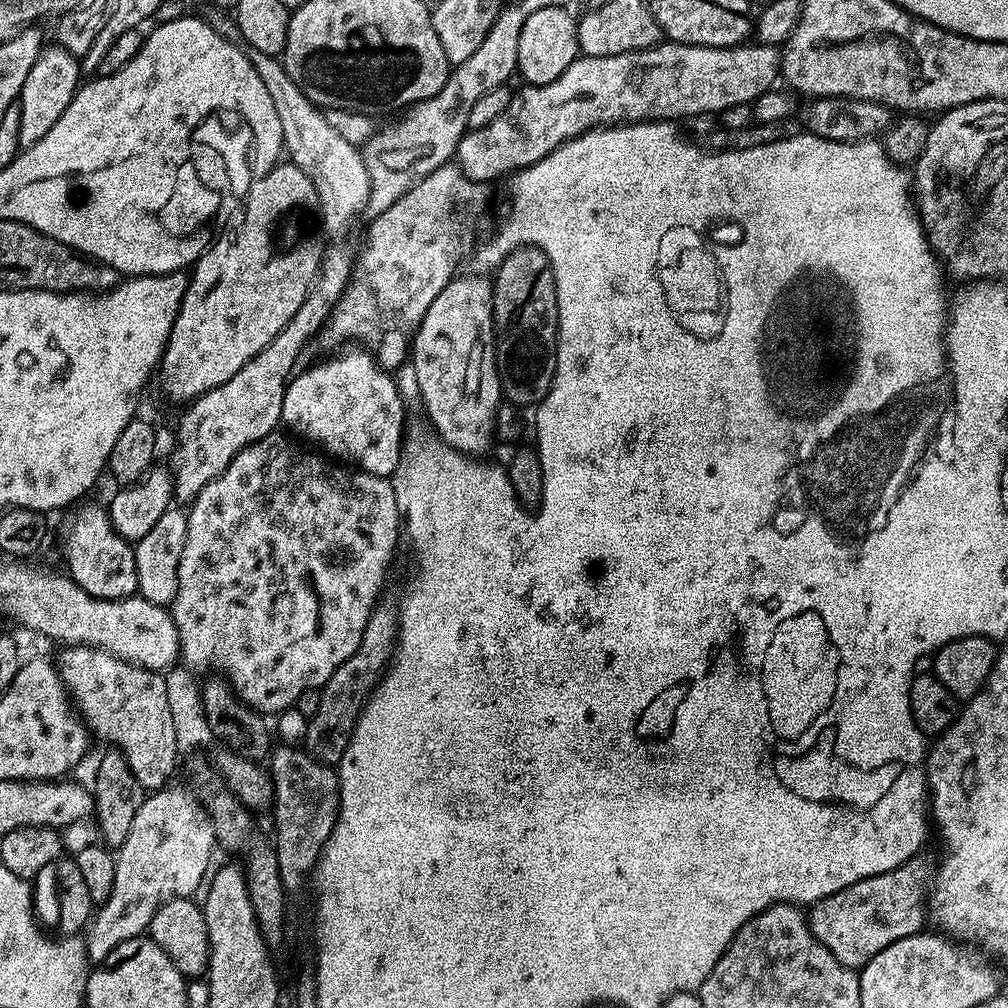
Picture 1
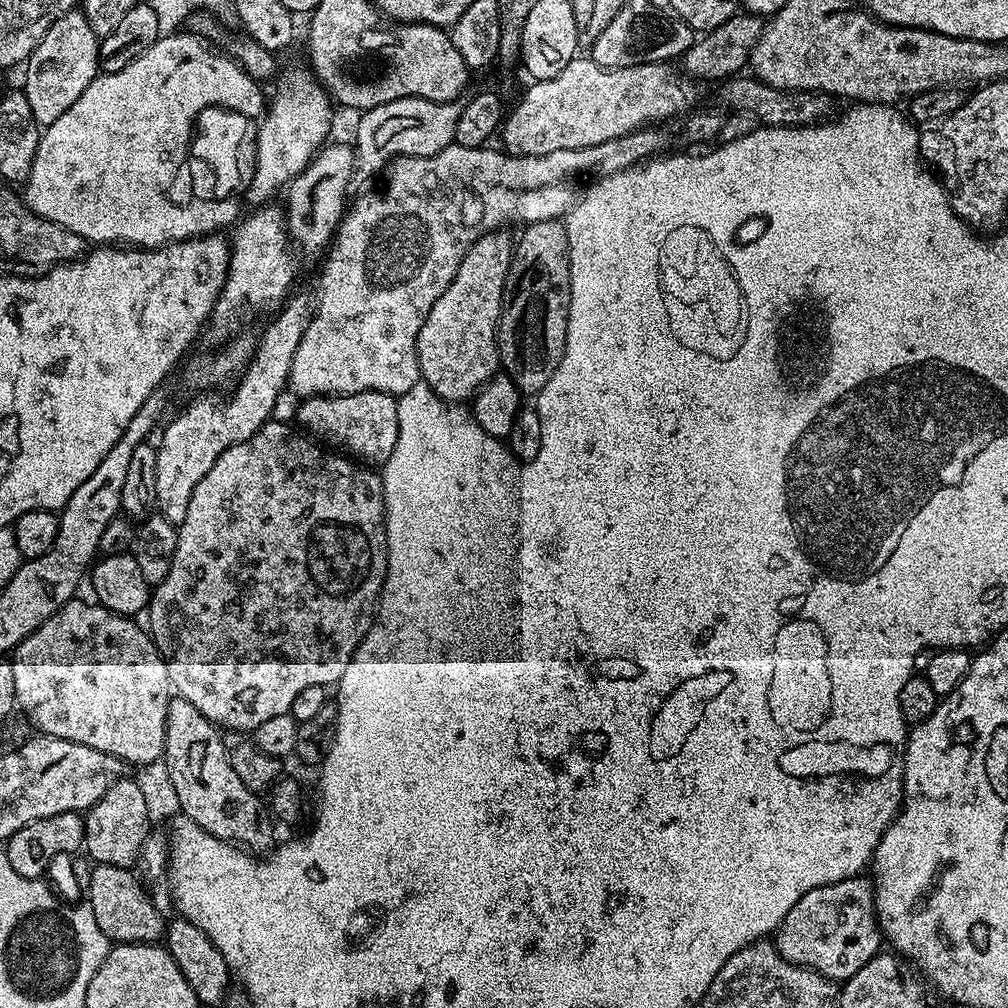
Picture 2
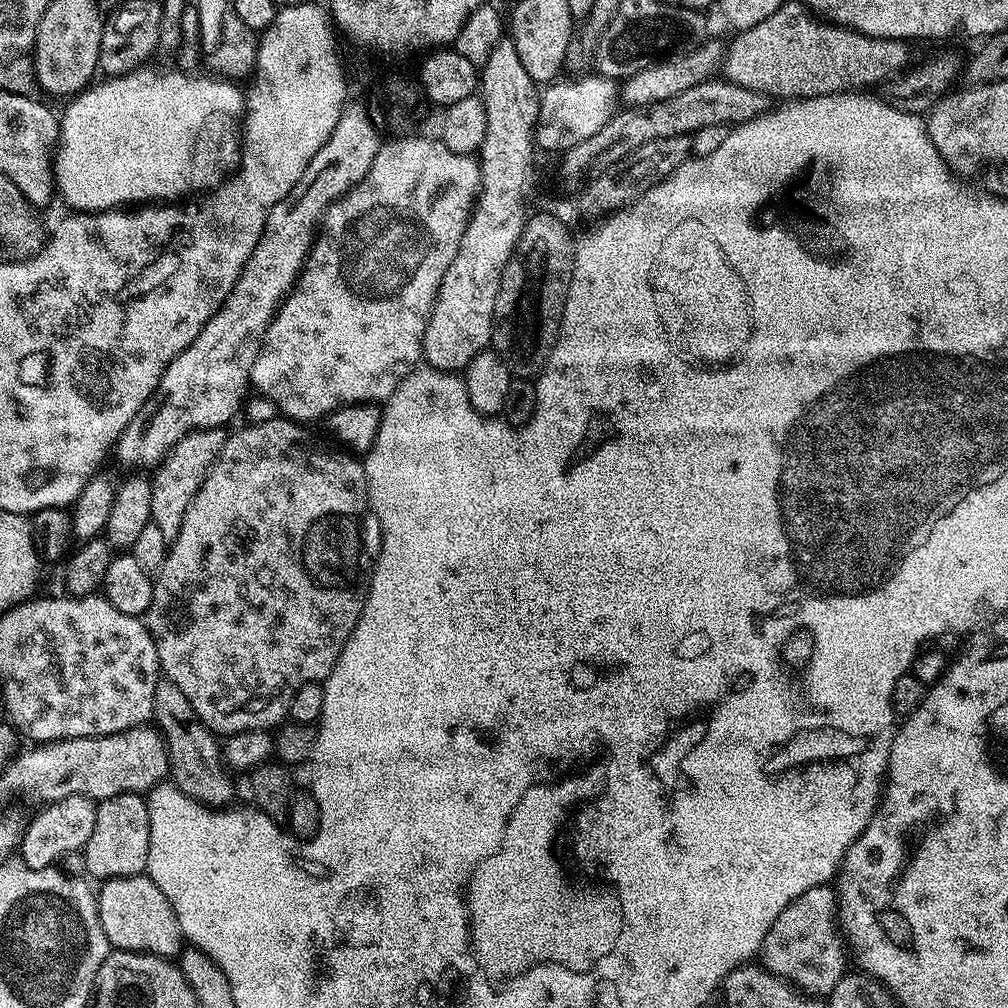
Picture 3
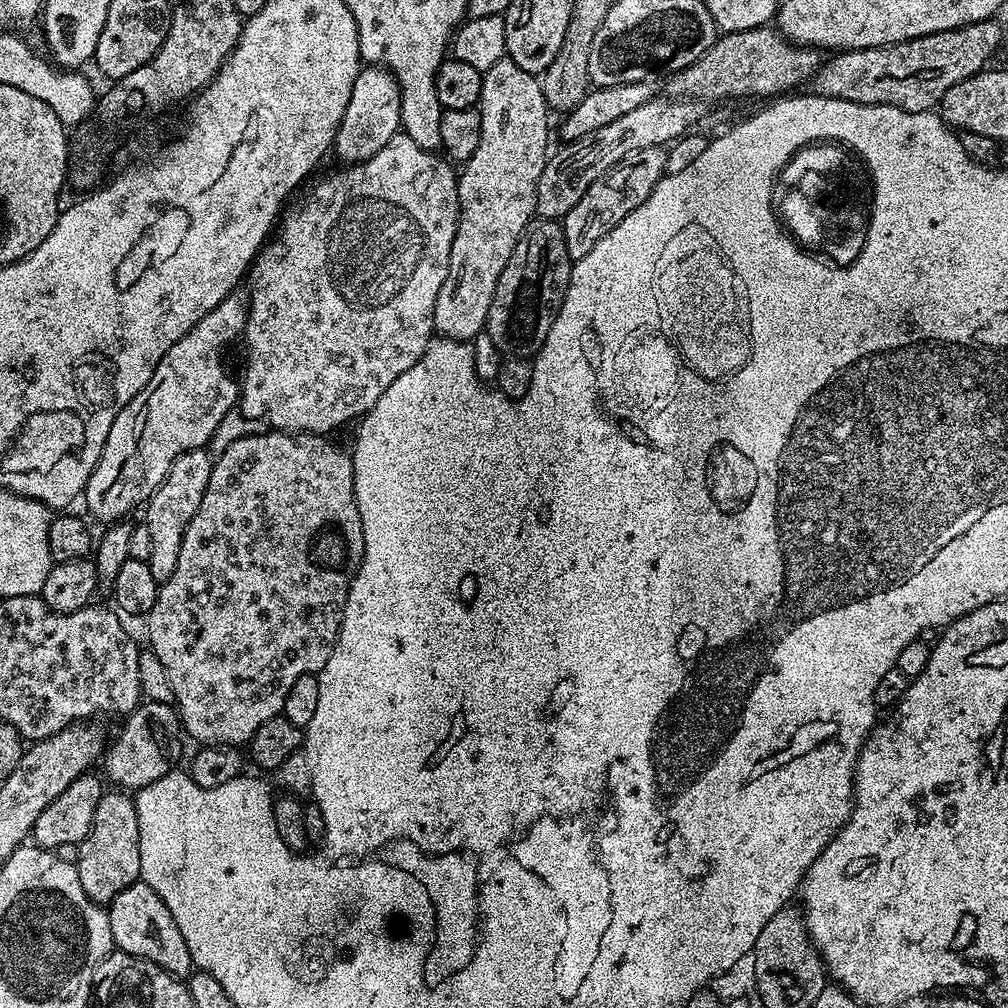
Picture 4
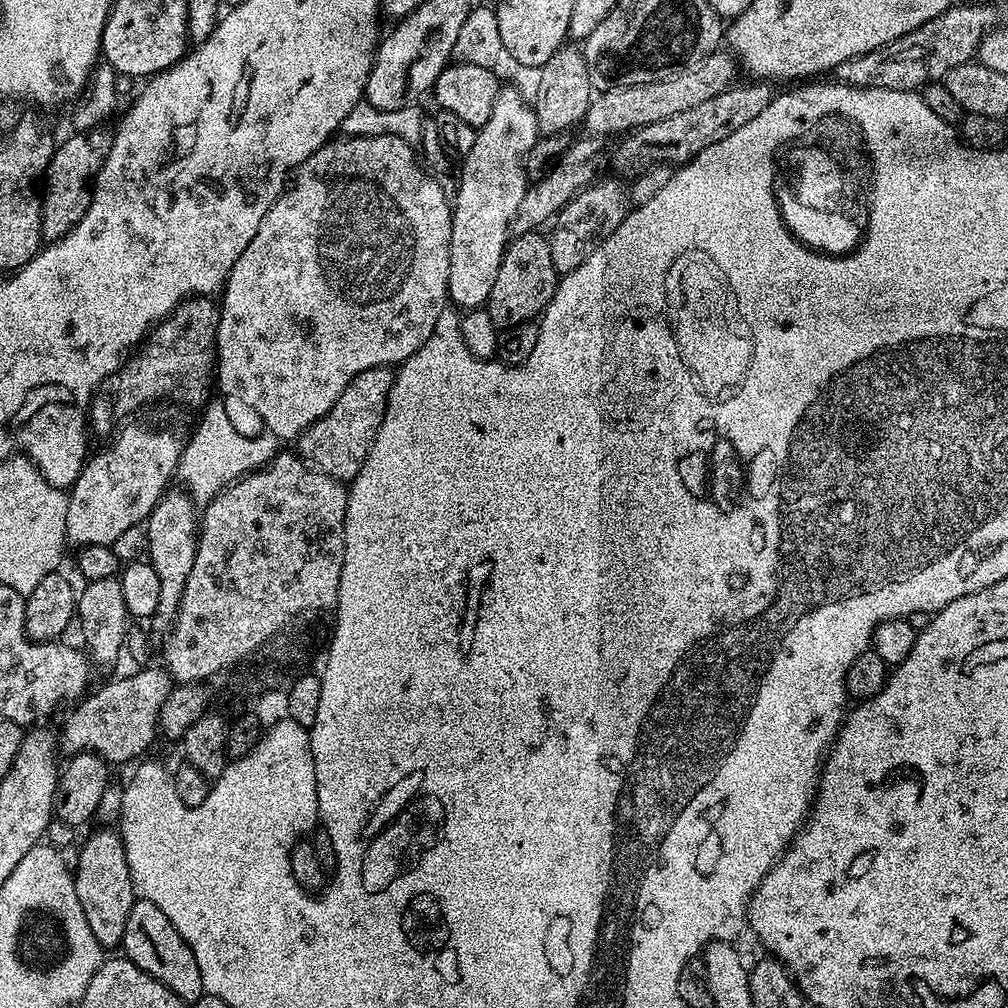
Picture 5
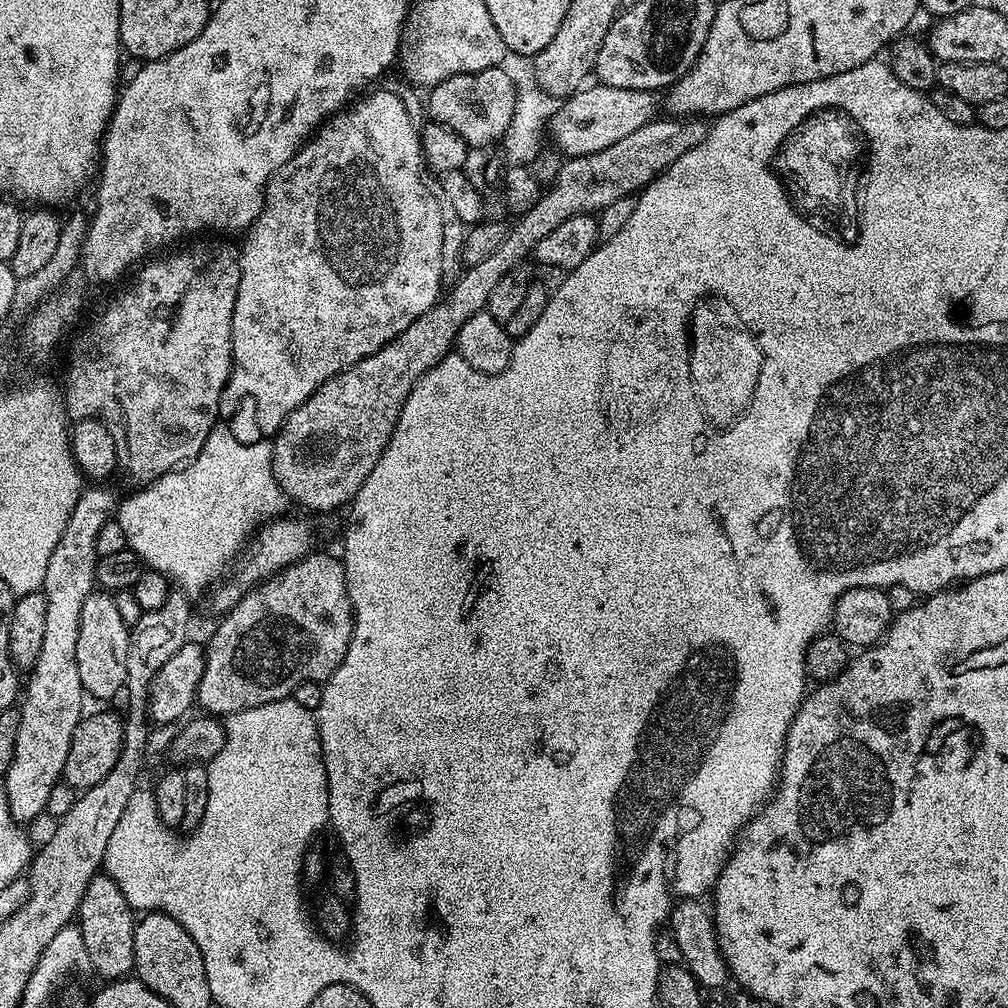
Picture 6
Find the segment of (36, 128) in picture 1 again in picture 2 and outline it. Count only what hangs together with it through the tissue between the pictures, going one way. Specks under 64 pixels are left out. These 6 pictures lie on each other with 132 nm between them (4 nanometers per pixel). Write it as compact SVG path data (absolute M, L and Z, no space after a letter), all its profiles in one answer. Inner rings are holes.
M61 11L46 30L42 42L26 61L22 91L30 102L30 110L37 124L47 126L58 122L74 102L90 86L90 82L101 71L100 40L88 25L83 11Z

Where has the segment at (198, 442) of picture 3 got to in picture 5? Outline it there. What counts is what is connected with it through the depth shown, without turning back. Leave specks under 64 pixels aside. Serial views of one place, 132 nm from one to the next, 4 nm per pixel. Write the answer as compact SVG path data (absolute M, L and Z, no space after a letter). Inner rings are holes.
M183 490L165 491L146 521L148 546L146 559L158 574L158 610L154 624L161 630L171 628L176 619L176 607L182 602L182 590L186 590L186 578L194 567L194 554L198 539L198 508L191 495Z

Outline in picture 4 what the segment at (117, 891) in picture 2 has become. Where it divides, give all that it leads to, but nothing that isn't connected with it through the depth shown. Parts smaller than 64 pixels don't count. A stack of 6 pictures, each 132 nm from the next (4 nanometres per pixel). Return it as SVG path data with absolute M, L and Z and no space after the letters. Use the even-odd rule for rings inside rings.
M137 882L126 886L126 890L122 890L122 894L107 905L106 911L112 943L119 951L154 962L162 971L177 978L192 975L194 965L190 950L186 950L186 938L182 938L178 922L174 922L170 910L166 910L166 902L162 902L148 884Z

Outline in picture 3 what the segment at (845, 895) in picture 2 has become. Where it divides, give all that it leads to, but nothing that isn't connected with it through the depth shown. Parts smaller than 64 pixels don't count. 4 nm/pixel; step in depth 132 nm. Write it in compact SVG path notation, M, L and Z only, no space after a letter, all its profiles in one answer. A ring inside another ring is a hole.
M823 884L806 890L806 894L798 894L798 898L794 898L794 902L790 902L790 906L786 906L786 910L778 914L778 918L774 918L774 926L766 930L764 944L758 953L763 967L769 972L781 976L789 984L799 988L801 992L809 993L817 998L827 997L850 968L847 958L844 957L846 944L838 931L838 896L833 889L832 892L830 889L828 884Z

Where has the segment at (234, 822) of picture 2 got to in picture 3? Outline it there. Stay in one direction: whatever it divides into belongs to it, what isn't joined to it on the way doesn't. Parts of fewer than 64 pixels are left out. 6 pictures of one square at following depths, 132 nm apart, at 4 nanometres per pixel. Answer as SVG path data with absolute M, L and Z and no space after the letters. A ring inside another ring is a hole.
M162 678L155 686L152 713L168 752L169 775L173 784L189 799L204 807L227 807L234 794L234 786L223 763L219 739L194 716L193 706L178 686L166 678Z

